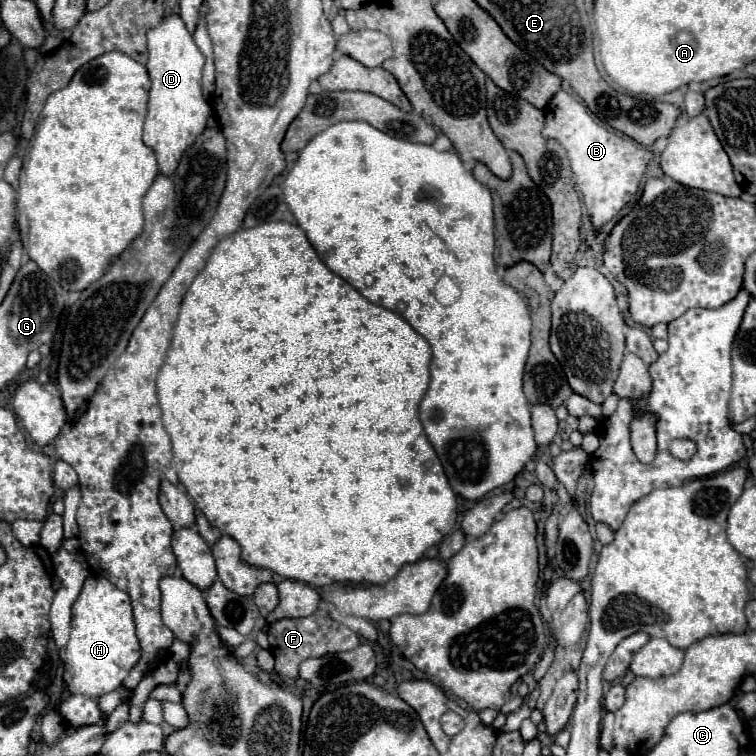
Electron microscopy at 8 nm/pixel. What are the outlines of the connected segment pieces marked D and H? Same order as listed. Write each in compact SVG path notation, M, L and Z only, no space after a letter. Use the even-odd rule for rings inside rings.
M167 16L159 22L159 26L149 30L147 46L147 72L151 78L151 90L143 142L155 152L159 174L171 176L177 170L185 150L195 144L197 136L207 126L207 118L211 116L211 106L201 94L201 70L205 64L205 56L197 50L191 34L187 32L179 16Z
M87 578L79 598L73 604L71 638L67 642L67 656L73 676L67 674L71 694L99 698L123 684L129 670L141 660L141 646L135 636L133 608L127 592L115 588L105 578Z

